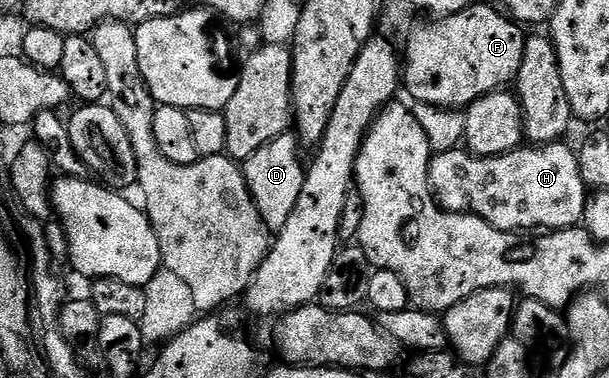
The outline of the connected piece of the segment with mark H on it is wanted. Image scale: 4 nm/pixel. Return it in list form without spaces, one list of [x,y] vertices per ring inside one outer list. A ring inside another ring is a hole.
[[[567,142],[520,146],[500,156],[472,156],[467,150],[440,152],[431,157],[427,182],[430,195],[440,208],[447,212],[470,212],[506,232],[574,228],[582,221],[583,208],[589,199],[588,189],[579,173],[576,149],[570,148]]]

